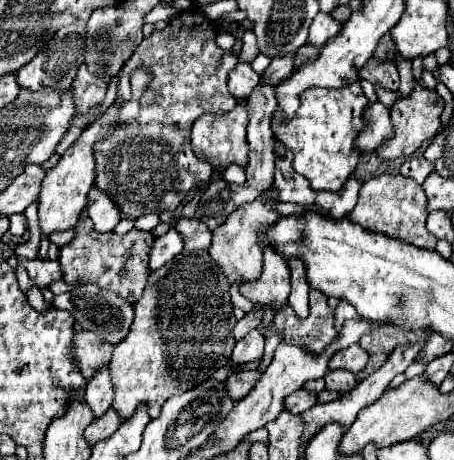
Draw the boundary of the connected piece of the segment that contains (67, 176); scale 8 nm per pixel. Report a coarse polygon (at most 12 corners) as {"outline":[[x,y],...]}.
{"outline":[[137,98],[115,100],[47,170],[43,234],[69,230],[95,184],[93,146],[139,118]]}

